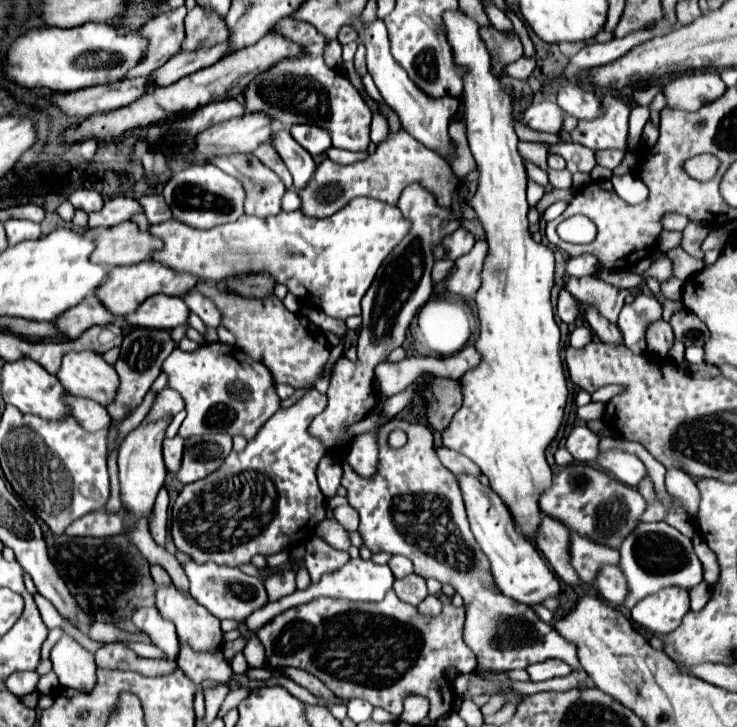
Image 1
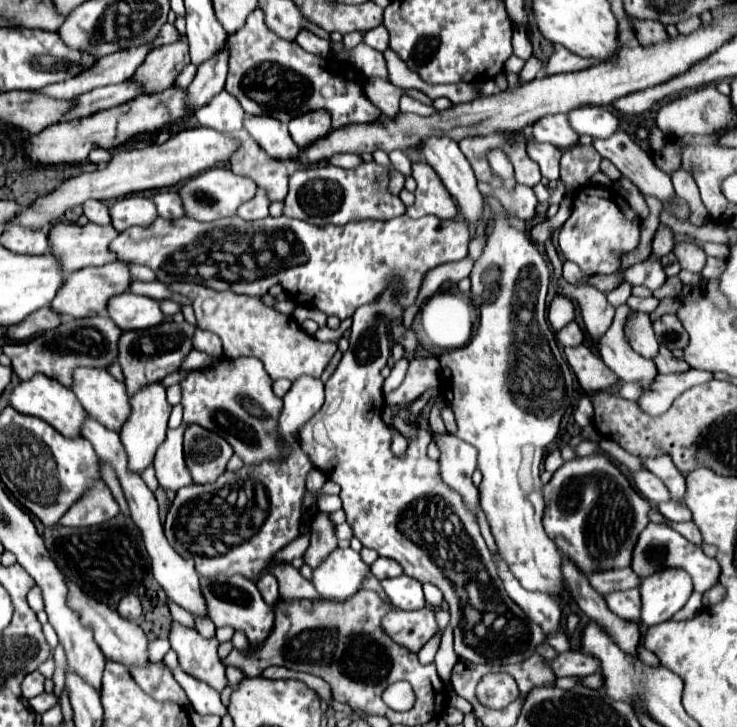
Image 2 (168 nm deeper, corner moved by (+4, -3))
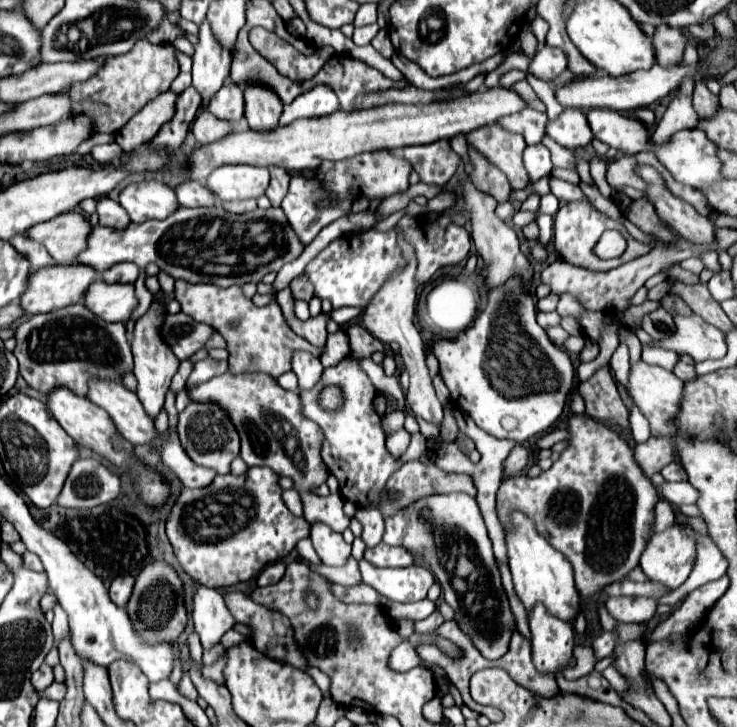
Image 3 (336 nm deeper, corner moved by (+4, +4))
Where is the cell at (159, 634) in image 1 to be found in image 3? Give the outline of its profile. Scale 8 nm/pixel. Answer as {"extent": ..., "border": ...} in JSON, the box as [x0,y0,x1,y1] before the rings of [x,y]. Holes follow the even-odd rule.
{"extent":[110,575,134,607],"border":[[[130,575],[114,579],[110,585],[110,599],[118,605],[118,607],[126,607],[128,599],[132,597],[132,589],[134,589],[134,579]]]}

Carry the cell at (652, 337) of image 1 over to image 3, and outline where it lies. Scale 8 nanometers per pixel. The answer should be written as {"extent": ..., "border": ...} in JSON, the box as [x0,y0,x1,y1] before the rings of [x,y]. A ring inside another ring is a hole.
{"extent":[674,355,694,381],"border":[[[680,355],[678,357],[678,363],[674,365],[674,375],[682,381],[688,381],[688,379],[694,379],[694,361],[688,357],[688,355]]]}

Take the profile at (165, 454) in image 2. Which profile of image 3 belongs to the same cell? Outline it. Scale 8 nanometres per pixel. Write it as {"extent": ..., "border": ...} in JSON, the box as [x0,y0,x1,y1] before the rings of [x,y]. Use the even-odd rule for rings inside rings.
{"extent":[160,391,216,489],"border":[[[168,391],[168,399],[166,399],[164,409],[168,413],[170,431],[168,431],[168,439],[162,443],[162,451],[160,451],[162,463],[182,481],[184,487],[192,487],[192,489],[206,487],[208,483],[212,483],[216,473],[212,469],[196,465],[182,449],[180,439],[178,439],[178,429],[176,429],[178,427],[178,411],[174,407],[174,397],[176,395],[172,395],[172,391]]]}

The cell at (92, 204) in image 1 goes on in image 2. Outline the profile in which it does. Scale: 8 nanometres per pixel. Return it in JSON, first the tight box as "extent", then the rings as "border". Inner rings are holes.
{"extent":[84,200,110,224],"border":[[[88,200],[84,202],[84,216],[94,222],[94,224],[110,224],[110,214],[108,214],[108,206],[100,200]]]}

